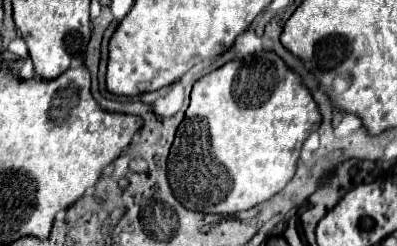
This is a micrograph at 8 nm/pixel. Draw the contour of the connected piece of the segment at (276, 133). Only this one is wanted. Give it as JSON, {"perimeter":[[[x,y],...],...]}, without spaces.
{"perimeter":[[[263,50],[245,60],[233,60],[199,78],[191,92],[185,120],[177,128],[175,142],[167,158],[167,178],[175,198],[193,212],[235,214],[251,210],[277,192],[293,178],[303,142],[321,124],[321,114],[301,78],[293,74],[275,54]]]}

